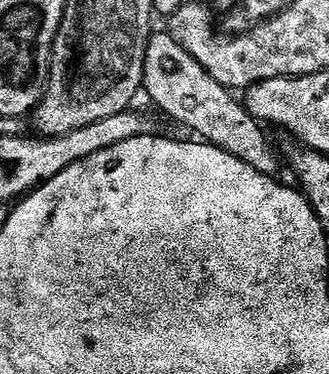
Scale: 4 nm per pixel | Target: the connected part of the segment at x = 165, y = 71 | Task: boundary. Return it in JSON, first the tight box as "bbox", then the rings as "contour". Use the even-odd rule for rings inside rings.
{"bbox":[143,33,280,176],"contour":[[[170,33],[153,34],[148,43],[144,66],[143,90],[169,115],[184,127],[197,131],[207,141],[234,157],[246,161],[265,175],[275,176],[280,163],[259,119],[248,112],[247,106],[235,99],[233,92],[215,79],[188,50]]]}

